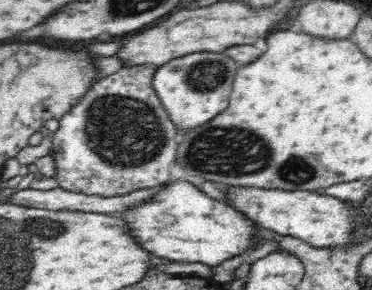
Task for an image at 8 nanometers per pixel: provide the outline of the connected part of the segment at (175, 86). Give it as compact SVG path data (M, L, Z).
M224 52L189 53L160 66L152 83L173 124L185 132L204 125L228 107L228 95L238 69L238 64Z

